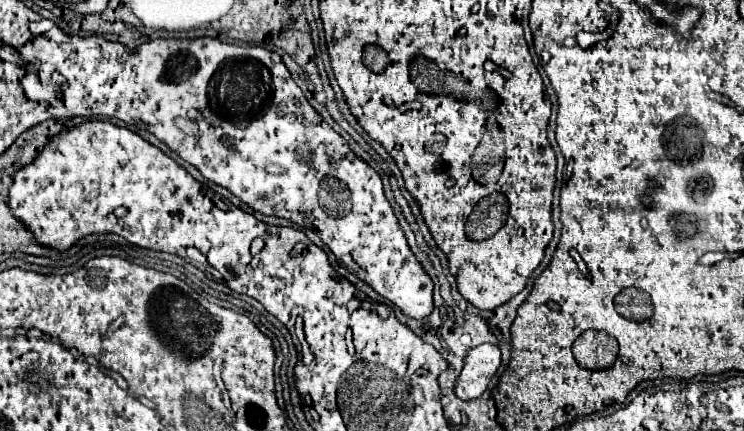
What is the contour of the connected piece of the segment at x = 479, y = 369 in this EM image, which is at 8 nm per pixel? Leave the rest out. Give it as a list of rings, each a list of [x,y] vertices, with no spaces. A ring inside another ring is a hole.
[[[484,343],[471,348],[466,357],[464,357],[464,367],[456,379],[454,393],[464,399],[478,399],[494,373],[500,367],[500,349],[497,345]]]

